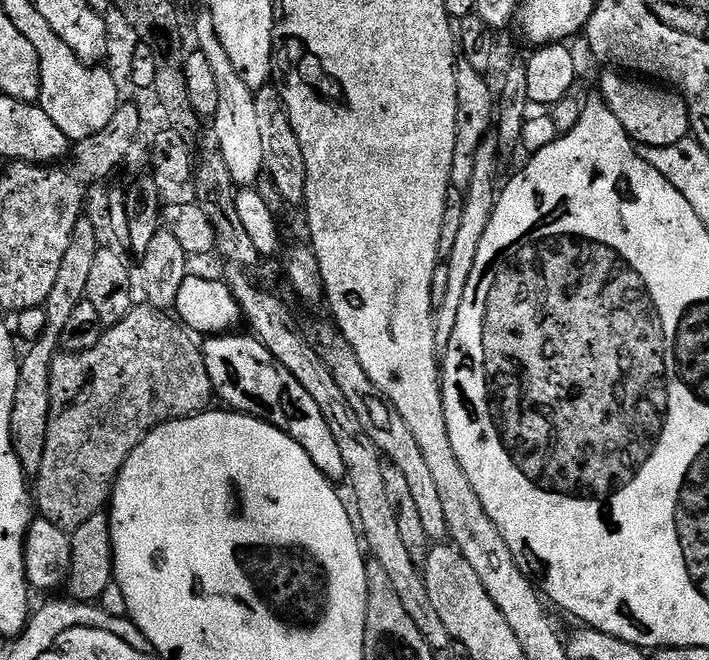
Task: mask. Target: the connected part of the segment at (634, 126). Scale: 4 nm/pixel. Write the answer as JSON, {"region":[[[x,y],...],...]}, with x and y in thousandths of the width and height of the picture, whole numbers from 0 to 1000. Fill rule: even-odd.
{"region":[[[869,106],[853,109],[858,111],[846,121],[845,150],[855,155],[866,179],[877,185],[883,203],[898,220],[951,221],[951,215],[972,211],[970,162],[958,139],[944,136],[937,130],[921,130],[918,126],[904,124],[897,118],[882,118]],[[901,124],[908,127],[901,127]],[[918,130],[925,133],[918,133]]]}

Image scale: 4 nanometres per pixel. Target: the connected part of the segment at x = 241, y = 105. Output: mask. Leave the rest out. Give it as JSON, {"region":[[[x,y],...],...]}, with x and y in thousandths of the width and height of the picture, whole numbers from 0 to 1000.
{"region":[[[282,15],[276,24],[275,71],[296,92],[302,120],[307,129],[307,167],[302,177],[305,186],[305,212],[313,239],[319,239],[319,258],[324,258],[327,279],[333,282],[355,282],[368,271],[372,261],[370,245],[370,214],[364,198],[364,183],[358,168],[360,138],[336,118],[336,106],[320,85],[313,70],[313,58],[307,58],[307,45],[302,45],[302,27],[292,15]]]}

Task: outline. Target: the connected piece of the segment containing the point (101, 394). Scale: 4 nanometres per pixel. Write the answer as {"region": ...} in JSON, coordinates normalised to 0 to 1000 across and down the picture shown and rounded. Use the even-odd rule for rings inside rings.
{"region":[[[188,464],[172,488],[147,502],[138,524],[127,524],[120,533],[80,536],[71,561],[73,614],[65,652],[65,688],[59,688],[56,717],[48,724],[48,764],[61,788],[76,791],[76,797],[97,809],[107,806],[116,791],[148,774],[178,694],[183,694],[207,655],[241,636],[260,636],[295,623],[293,611],[302,606],[299,580],[291,567],[283,523],[271,514],[272,505],[236,471]]]}

